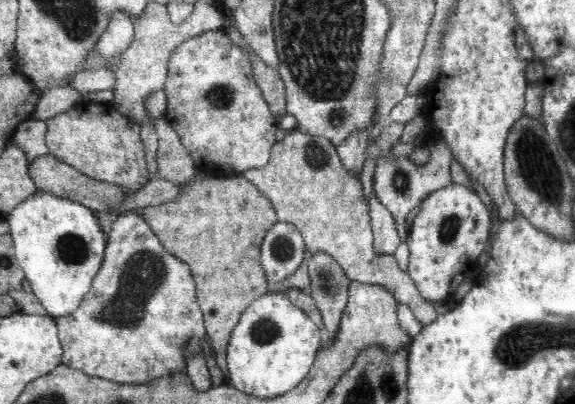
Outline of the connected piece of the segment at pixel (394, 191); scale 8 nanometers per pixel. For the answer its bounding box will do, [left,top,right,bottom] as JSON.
[373,139,453,235]

